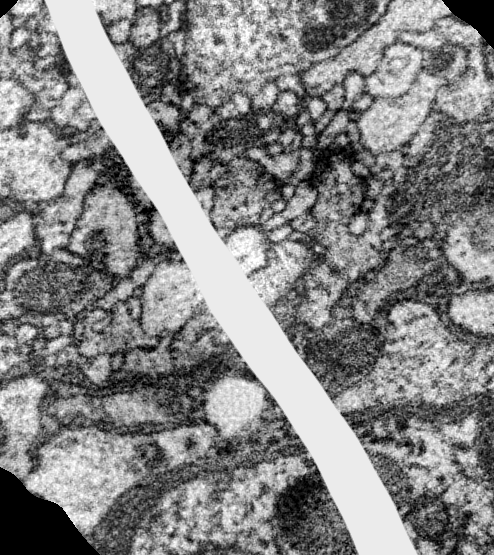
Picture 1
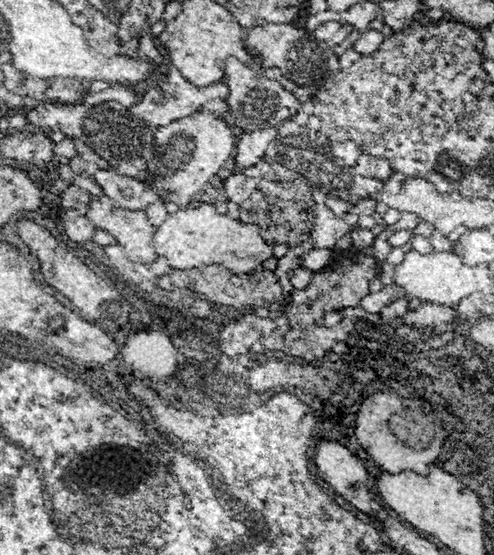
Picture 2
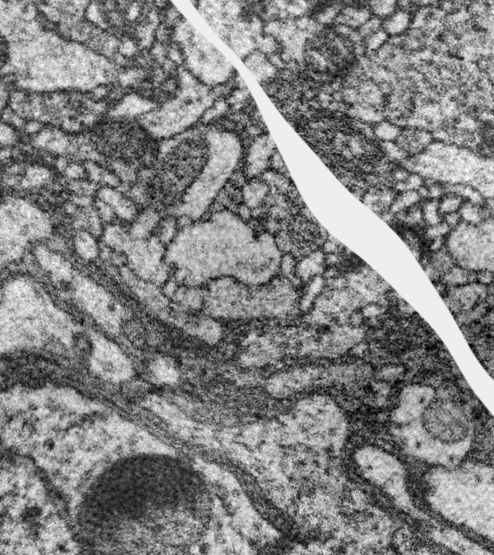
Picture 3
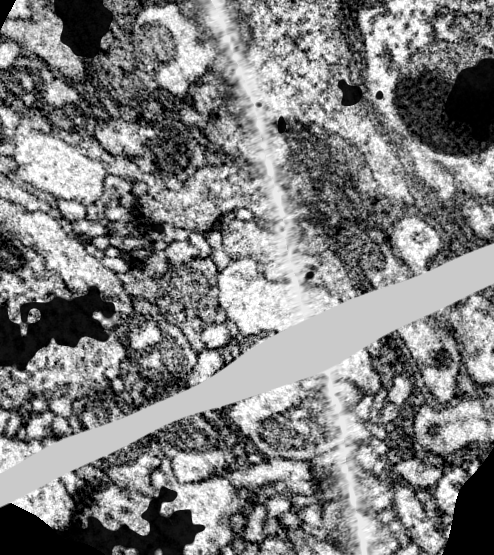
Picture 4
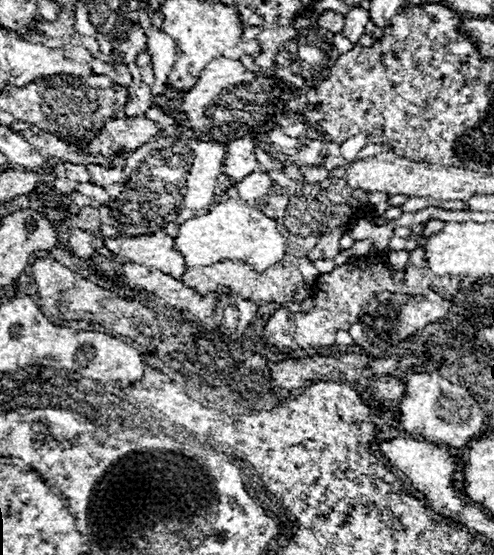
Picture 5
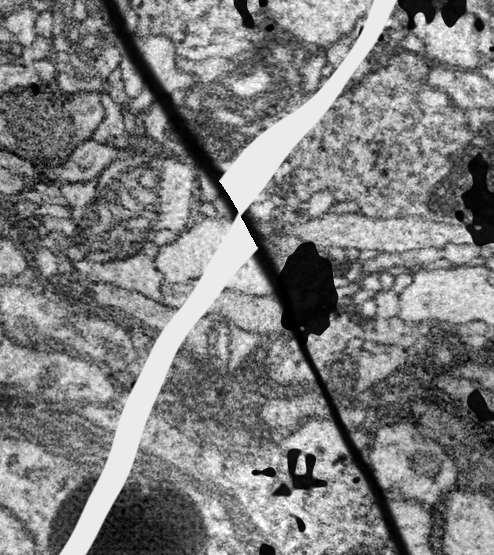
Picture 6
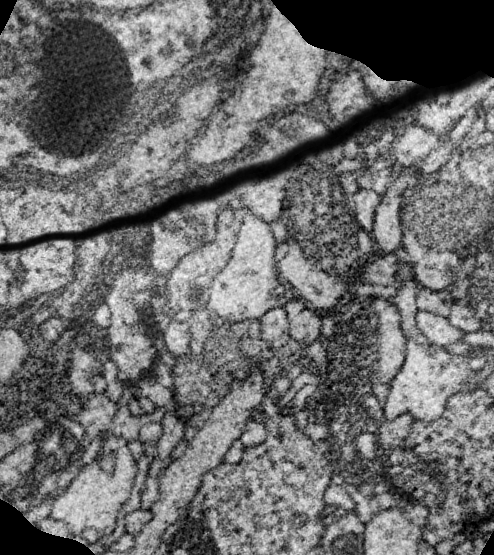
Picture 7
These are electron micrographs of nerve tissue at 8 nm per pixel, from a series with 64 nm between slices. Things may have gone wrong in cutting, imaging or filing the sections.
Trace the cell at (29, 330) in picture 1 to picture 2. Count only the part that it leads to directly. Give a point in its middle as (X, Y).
(65, 149)

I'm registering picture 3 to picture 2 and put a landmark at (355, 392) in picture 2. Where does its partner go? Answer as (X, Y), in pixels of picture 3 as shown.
(385, 386)

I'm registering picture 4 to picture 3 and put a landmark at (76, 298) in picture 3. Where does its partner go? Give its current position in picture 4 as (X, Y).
(436, 347)

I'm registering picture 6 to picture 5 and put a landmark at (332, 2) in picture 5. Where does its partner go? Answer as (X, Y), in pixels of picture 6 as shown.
(287, 39)

